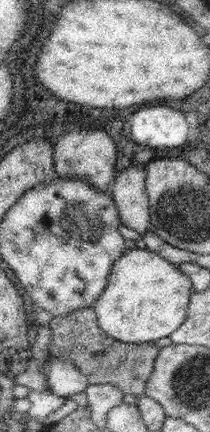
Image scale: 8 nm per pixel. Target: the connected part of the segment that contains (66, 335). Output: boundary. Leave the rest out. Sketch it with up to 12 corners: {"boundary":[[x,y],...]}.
{"boundary":[[93,307],[49,322],[49,356],[141,397],[160,348],[108,336]]}

